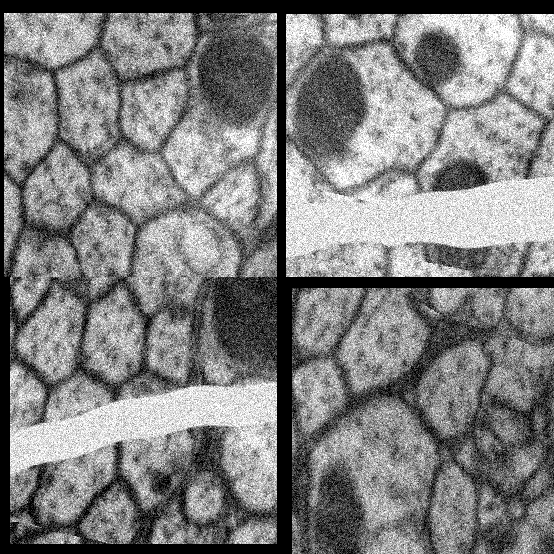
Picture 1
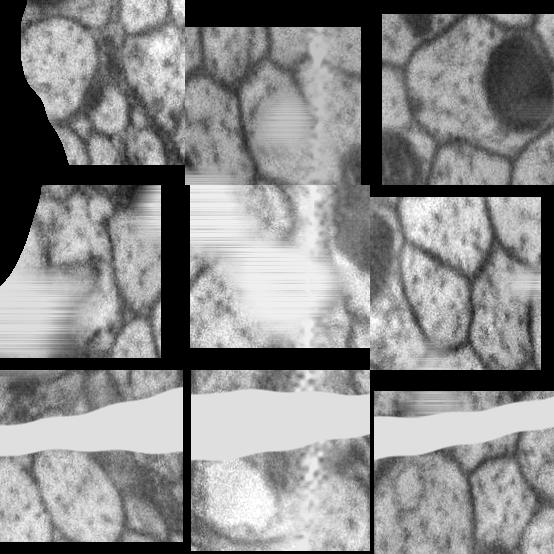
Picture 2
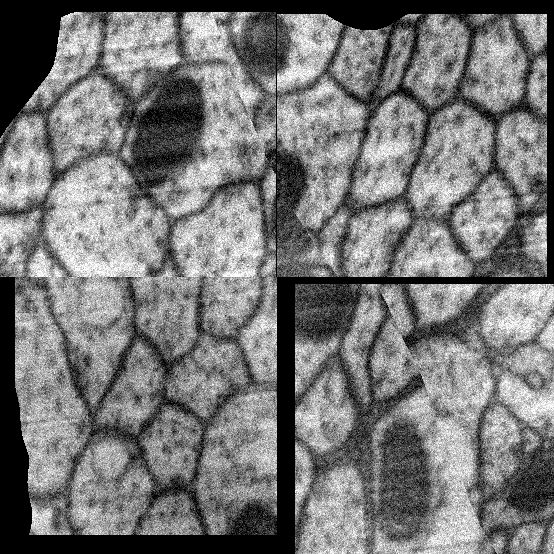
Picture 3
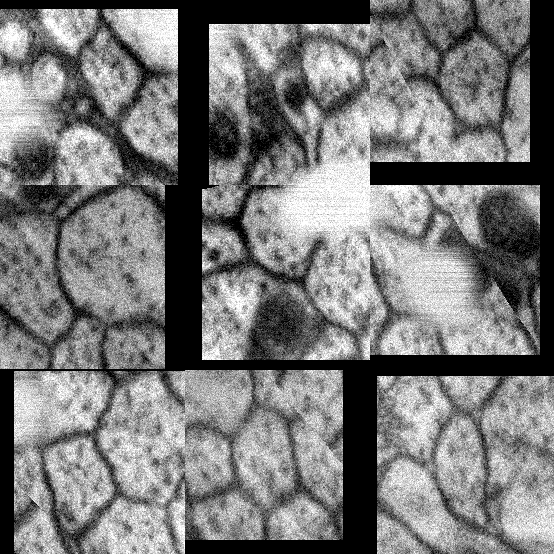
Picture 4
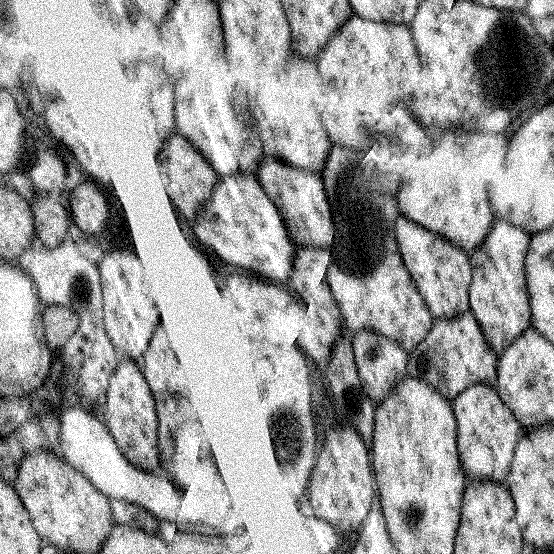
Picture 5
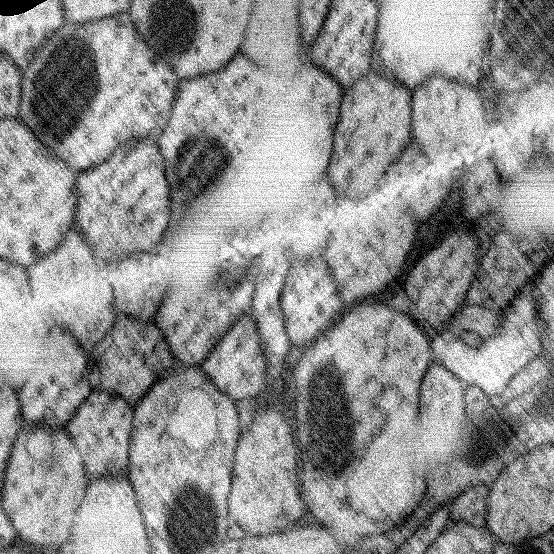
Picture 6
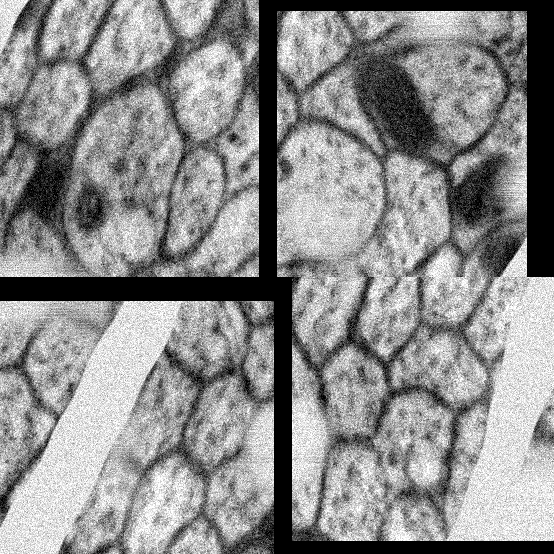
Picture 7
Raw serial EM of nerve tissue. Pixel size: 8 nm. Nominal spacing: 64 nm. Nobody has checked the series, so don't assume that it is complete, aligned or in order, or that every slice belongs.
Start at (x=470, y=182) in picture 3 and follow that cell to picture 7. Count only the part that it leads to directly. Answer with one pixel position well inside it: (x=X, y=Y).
(x=169, y=494)

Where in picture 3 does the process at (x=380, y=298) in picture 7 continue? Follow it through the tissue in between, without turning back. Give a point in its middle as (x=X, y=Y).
(x=167, y=292)

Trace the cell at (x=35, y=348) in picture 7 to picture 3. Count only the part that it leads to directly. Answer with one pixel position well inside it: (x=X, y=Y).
(x=357, y=64)

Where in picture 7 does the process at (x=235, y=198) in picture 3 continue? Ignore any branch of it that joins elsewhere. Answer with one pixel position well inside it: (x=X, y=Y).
(x=417, y=221)

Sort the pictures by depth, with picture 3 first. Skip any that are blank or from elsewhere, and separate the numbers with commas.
3, 6, 1, 2, 5, 4, 7

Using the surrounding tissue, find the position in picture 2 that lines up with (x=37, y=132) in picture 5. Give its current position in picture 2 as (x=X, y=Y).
(x=113, y=80)

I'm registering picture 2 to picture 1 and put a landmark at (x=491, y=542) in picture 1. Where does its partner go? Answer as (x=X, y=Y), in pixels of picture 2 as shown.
(x=117, y=392)

